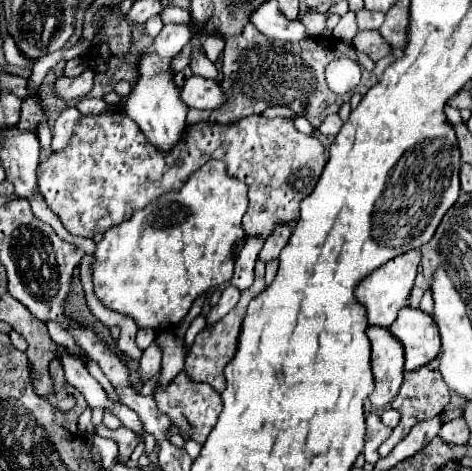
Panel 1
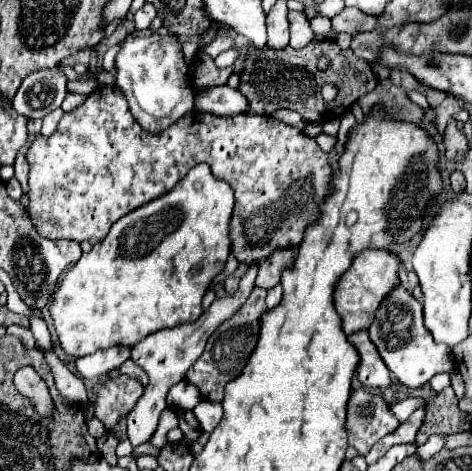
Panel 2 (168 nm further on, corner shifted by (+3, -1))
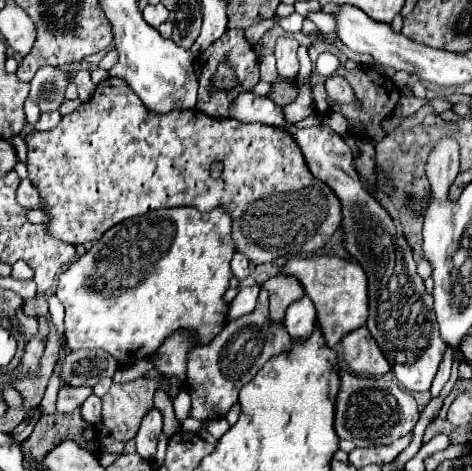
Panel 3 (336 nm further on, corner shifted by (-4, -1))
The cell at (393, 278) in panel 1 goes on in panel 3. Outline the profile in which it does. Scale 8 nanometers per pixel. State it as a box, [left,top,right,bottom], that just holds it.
[280,256,368,346]

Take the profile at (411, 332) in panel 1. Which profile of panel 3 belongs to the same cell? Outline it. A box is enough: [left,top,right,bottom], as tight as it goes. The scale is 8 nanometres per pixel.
[230,92,446,392]

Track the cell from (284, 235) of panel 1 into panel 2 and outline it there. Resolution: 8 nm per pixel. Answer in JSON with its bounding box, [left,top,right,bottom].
[257,248,295,288]

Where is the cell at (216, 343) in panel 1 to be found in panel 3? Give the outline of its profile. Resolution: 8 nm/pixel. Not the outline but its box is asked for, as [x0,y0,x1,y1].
[186,290,290,420]

